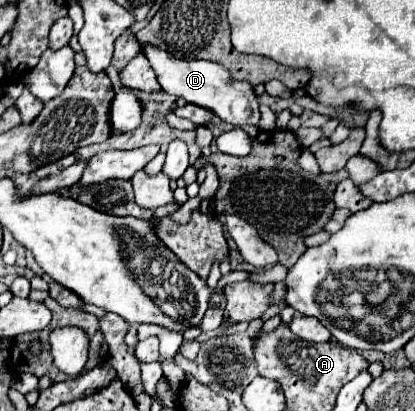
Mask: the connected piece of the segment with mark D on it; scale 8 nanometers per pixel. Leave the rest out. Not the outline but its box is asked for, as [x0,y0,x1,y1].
[143,44,259,128]

